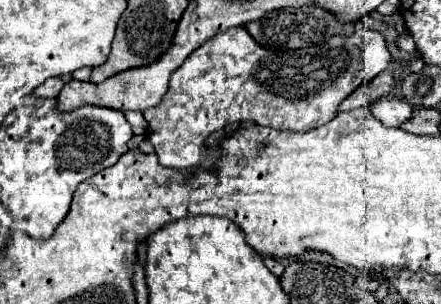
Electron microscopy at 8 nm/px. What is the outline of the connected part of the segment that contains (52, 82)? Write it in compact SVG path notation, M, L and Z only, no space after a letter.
M46 79L46 83L38 89L34 89L34 95L36 97L54 97L58 95L58 91L64 87L62 79Z

